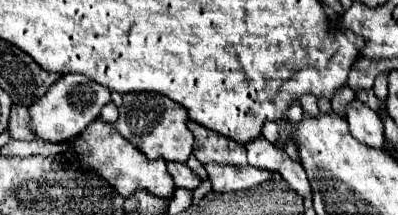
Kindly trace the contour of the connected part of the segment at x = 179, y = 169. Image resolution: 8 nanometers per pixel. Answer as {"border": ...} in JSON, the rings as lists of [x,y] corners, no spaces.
{"border":[[[167,161],[167,171],[169,171],[169,175],[173,177],[173,181],[175,181],[177,187],[195,189],[195,187],[201,183],[199,177],[197,177],[185,163],[173,163],[173,161]]]}

